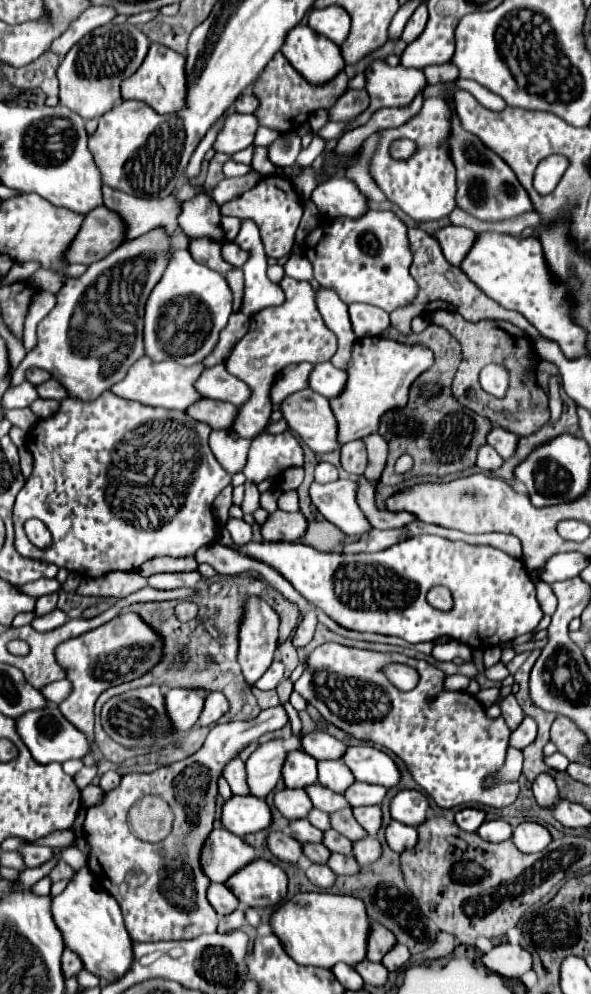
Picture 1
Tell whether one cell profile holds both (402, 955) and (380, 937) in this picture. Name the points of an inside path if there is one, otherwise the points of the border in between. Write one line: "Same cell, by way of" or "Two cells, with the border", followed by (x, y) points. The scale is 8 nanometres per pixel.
Two cells, with the border (381, 963), (382, 958), (387, 954), (387, 951), (390, 951), (391, 947), (394, 947), (397, 943)

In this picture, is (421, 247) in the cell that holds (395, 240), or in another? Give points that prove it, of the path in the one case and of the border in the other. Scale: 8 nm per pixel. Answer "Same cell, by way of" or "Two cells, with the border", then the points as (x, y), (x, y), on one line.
Two cells, with the border (389, 313), (398, 308), (413, 305), (419, 292), (418, 283), (412, 278), (409, 271), (413, 256), (407, 235), (408, 227)

